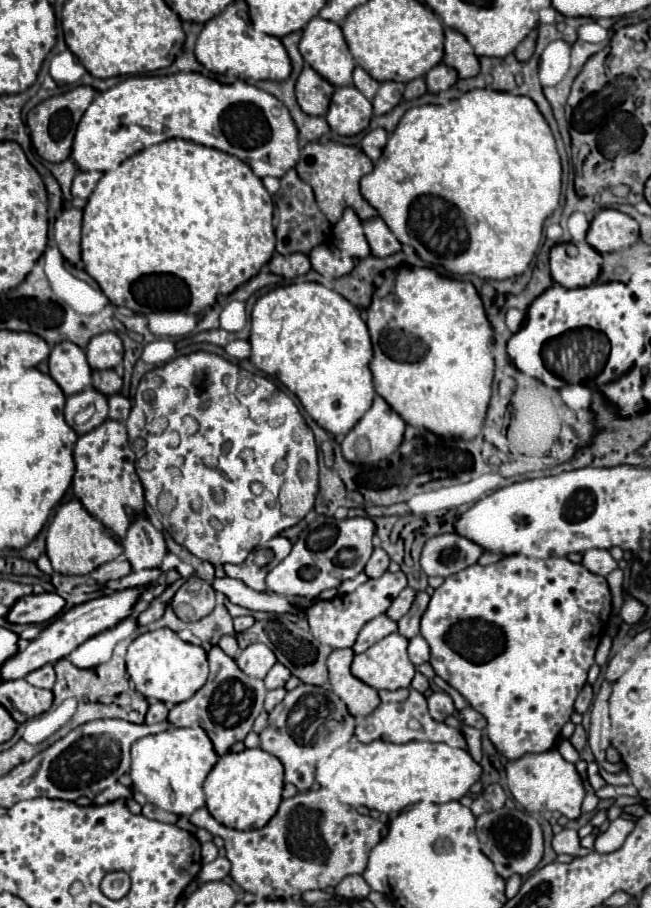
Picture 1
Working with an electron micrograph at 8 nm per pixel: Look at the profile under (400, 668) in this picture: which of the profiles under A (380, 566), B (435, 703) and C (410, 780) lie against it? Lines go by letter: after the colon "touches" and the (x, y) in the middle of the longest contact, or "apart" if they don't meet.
A: apart
B: apart
C: apart

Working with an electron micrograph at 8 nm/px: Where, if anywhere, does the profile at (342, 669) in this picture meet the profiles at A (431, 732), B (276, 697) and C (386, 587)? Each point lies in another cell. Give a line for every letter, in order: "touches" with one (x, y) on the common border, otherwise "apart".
A: touches (371, 712)
B: apart
C: touches (342, 648)

